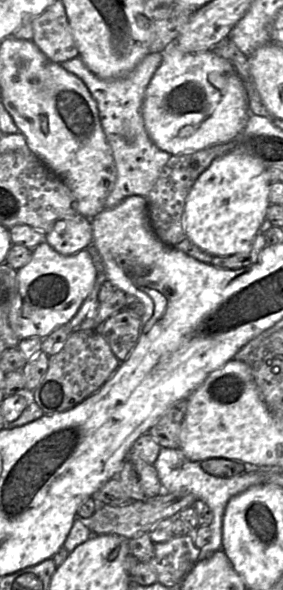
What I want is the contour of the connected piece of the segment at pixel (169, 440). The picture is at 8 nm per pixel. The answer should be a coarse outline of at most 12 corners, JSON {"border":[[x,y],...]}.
{"border":[[187,400],[172,405],[149,429],[163,448],[180,449]]}

